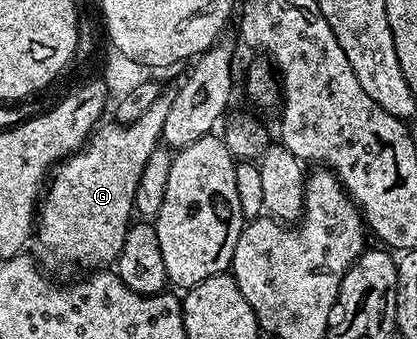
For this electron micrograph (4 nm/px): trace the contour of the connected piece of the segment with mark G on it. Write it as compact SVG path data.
M160 97L149 100L146 111L138 115L136 121L127 122L123 127L115 124L101 124L88 138L87 145L72 156L64 158L55 166L46 192L42 197L42 208L38 213L38 241L52 257L65 261L68 265L92 265L88 267L104 267L115 262L122 251L122 243L126 243L126 231L134 221L135 192L139 180L142 179L143 168L156 146L161 144L163 123L171 108L172 97Z

